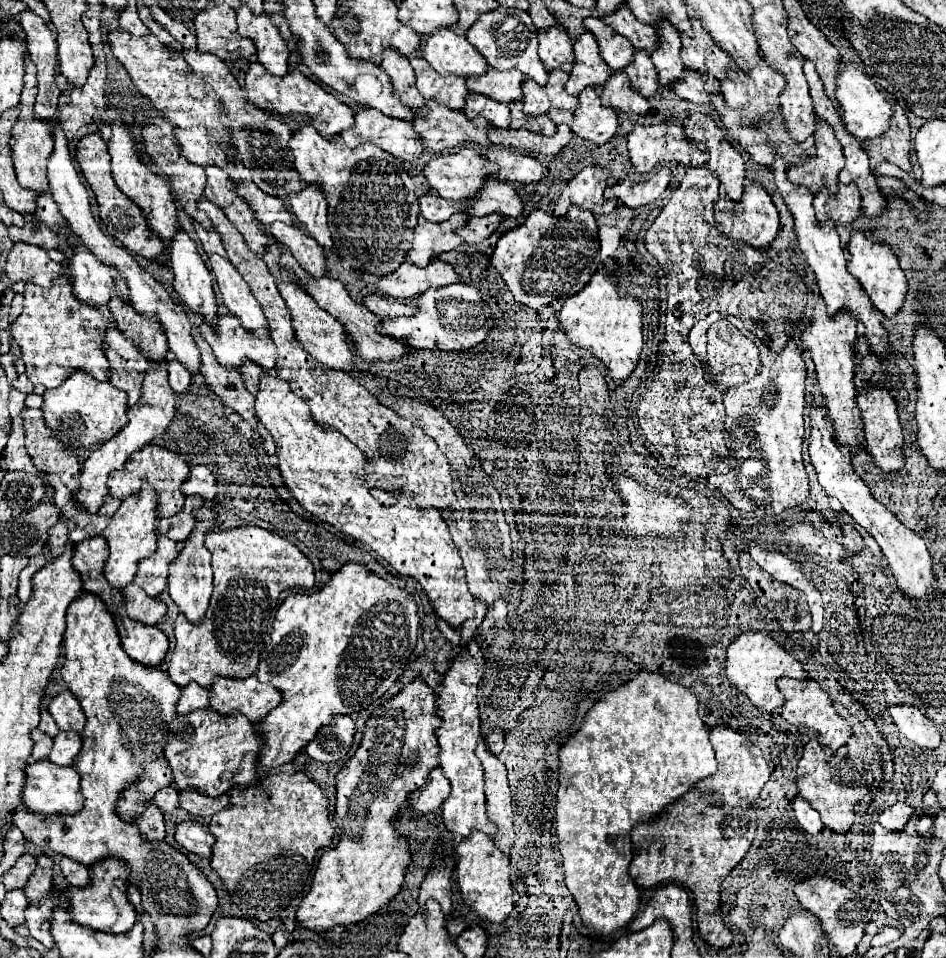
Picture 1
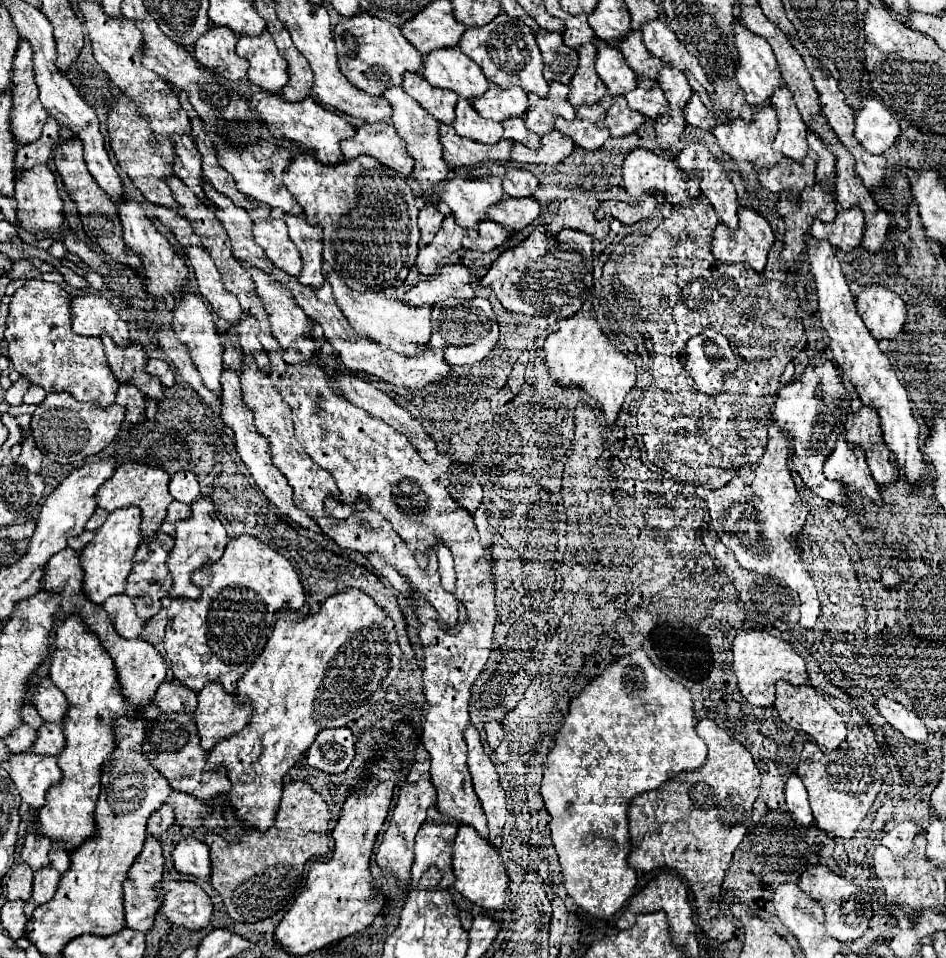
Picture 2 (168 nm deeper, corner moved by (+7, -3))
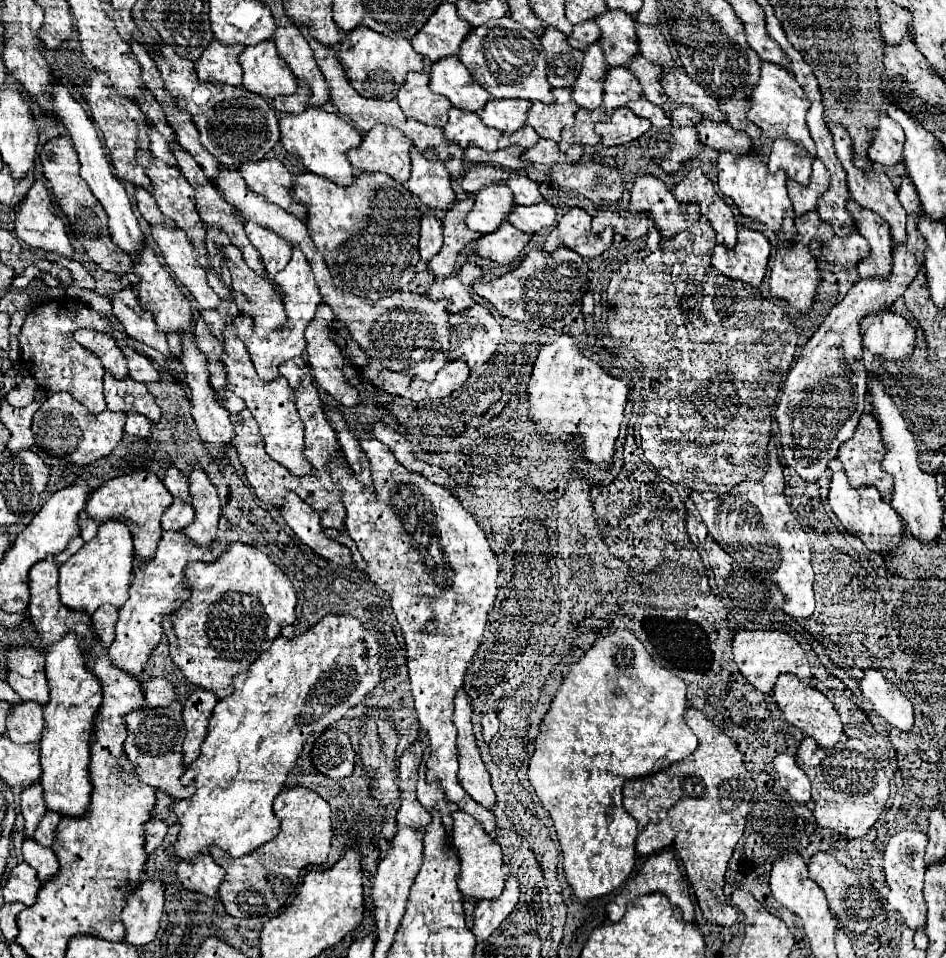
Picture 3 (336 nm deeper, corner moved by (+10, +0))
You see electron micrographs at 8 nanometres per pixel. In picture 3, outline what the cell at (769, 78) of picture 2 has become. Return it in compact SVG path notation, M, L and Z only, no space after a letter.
M761 62L759 82L755 84L753 94L751 94L751 106L749 106L747 118L753 124L757 124L769 138L787 134L791 140L803 144L811 156L815 156L815 144L807 132L807 124L805 124L807 108L809 108L809 100L805 96L803 88L799 88L795 76L791 76L791 72L787 72L779 64Z

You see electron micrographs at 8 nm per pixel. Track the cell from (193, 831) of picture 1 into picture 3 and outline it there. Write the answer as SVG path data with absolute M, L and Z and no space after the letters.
M199 854L189 862L179 860L177 864L177 878L181 884L187 890L195 890L205 896L215 896L223 876L223 868L209 854Z

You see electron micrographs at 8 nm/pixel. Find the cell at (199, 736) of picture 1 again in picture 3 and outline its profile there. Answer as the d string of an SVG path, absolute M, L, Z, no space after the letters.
M175 702L165 708L143 708L125 716L127 732L129 732L125 740L125 752L129 760L135 764L139 778L149 786L165 790L169 796L177 800L189 798L195 794L195 788L181 784L181 776L185 774L183 740L187 734L181 712L183 712L183 706Z

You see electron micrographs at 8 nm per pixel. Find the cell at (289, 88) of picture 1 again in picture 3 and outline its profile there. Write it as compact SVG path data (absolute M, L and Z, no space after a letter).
M307 106L307 110L303 110L301 114L283 114L279 118L279 132L281 132L279 140L285 146L285 150L289 154L299 156L309 172L335 180L337 184L351 184L355 170L347 160L345 152L353 146L359 146L361 142L361 134L351 124L341 120L337 114Z

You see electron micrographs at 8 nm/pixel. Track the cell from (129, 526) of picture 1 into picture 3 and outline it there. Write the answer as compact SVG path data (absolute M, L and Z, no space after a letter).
M107 520L99 526L97 536L83 544L67 562L59 568L59 592L61 602L73 610L93 614L101 604L123 606L129 596L133 580L133 536L123 520Z

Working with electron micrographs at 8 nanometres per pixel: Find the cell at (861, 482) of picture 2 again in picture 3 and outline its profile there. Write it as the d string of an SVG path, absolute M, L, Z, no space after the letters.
M845 470L833 472L831 486L829 486L829 506L835 512L835 516L841 520L841 524L851 534L855 534L862 542L865 542L865 546L871 548L873 552L885 554L899 544L901 532L903 532L901 516L891 508L891 504L887 504L879 496L879 492L873 486L853 488L845 476Z

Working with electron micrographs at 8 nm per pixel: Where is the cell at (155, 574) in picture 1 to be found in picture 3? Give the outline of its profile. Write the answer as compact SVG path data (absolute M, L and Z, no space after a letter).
M163 532L159 548L155 552L155 558L147 562L139 562L135 566L135 578L129 590L129 598L119 608L119 620L117 620L117 638L109 648L111 662L123 670L133 672L139 676L143 672L143 664L147 662L151 650L161 640L161 616L169 614L177 608L177 602L187 596L183 588L183 570L189 562L203 560L203 562L215 562L217 558L209 548L201 550L193 546L183 532Z

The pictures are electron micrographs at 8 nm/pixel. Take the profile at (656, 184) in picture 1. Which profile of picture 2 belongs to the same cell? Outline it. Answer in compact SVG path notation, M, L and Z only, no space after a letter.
M644 195L642 201L638 203L616 203L616 201L604 201L598 211L596 211L596 219L604 219L606 215L612 215L614 219L618 219L622 225L634 225L642 219L646 219L648 215L652 215L652 211L656 209L656 199L654 195Z

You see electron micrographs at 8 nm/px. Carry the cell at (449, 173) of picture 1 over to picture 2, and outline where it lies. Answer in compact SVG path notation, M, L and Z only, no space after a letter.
M460 177L442 183L442 203L452 209L456 223L466 229L476 229L486 221L486 209L504 199L502 181L498 177L482 177L476 181L464 181Z

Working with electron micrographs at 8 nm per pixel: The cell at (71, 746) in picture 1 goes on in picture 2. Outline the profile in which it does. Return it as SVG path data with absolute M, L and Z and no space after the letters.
M42 723L42 727L38 729L38 739L34 741L32 751L42 753L42 755L58 755L58 751L62 751L66 739L62 733L62 725L60 723Z

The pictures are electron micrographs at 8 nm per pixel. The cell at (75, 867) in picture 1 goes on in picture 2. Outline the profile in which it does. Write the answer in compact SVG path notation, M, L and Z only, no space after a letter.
M52 841L52 849L50 849L50 865L64 873L68 867L70 867L70 857L68 857L68 851L64 847L62 841Z

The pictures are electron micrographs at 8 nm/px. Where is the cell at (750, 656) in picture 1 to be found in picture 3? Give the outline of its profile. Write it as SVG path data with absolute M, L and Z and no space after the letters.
M741 630L737 632L733 636L733 660L739 672L745 676L745 680L763 694L769 694L773 690L777 676L783 672L795 674L803 684L811 684L813 680L807 652L801 648L801 644L797 644L797 640L793 640L793 636L781 630Z

